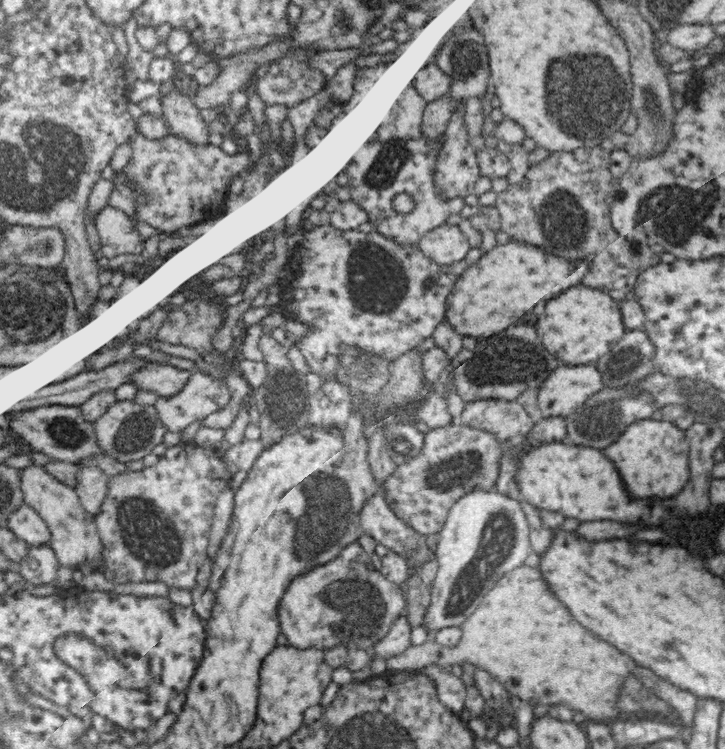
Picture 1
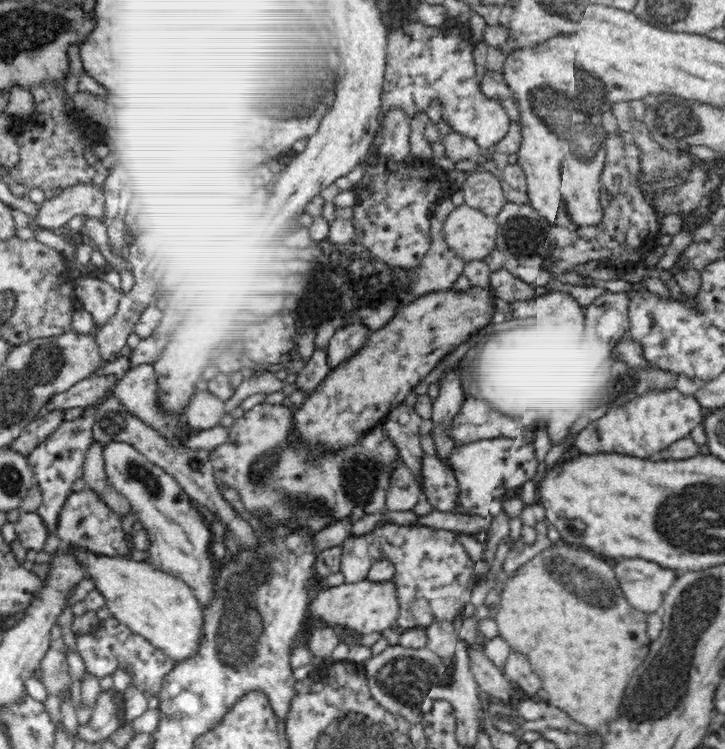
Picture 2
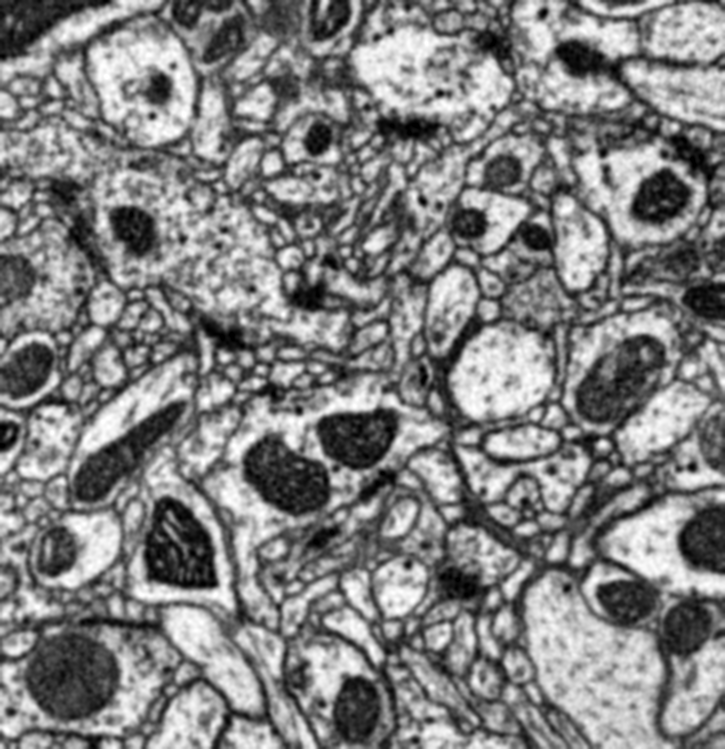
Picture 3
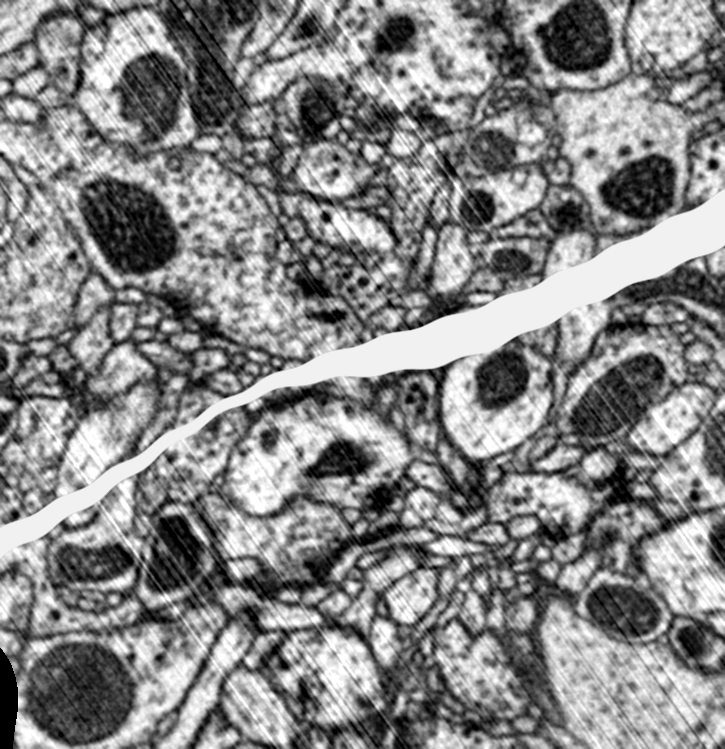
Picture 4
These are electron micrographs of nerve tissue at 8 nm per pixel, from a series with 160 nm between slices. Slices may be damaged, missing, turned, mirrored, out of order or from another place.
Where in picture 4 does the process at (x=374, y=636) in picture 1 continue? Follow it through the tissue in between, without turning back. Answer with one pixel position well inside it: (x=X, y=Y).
(x=409, y=599)

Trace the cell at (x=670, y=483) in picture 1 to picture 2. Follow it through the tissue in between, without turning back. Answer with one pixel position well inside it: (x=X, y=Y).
(x=650, y=424)

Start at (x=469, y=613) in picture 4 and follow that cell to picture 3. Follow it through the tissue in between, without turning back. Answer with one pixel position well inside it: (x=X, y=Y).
(x=457, y=658)

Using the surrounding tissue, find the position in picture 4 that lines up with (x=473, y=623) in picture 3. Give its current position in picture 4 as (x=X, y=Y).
(x=477, y=633)

